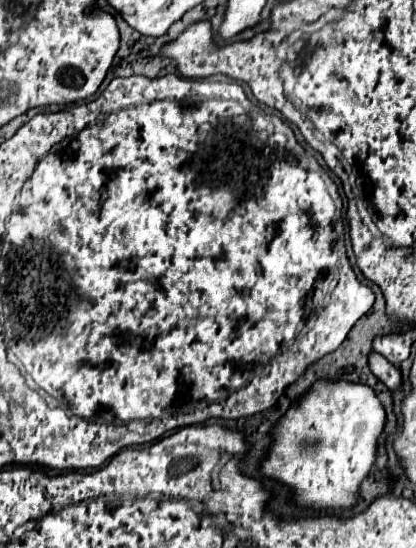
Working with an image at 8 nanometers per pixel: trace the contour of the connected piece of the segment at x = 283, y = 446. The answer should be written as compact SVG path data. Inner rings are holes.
M317 381L275 425L275 443L261 463L261 473L291 487L297 505L351 509L361 481L375 465L377 437L383 431L383 423L385 411L369 385Z

